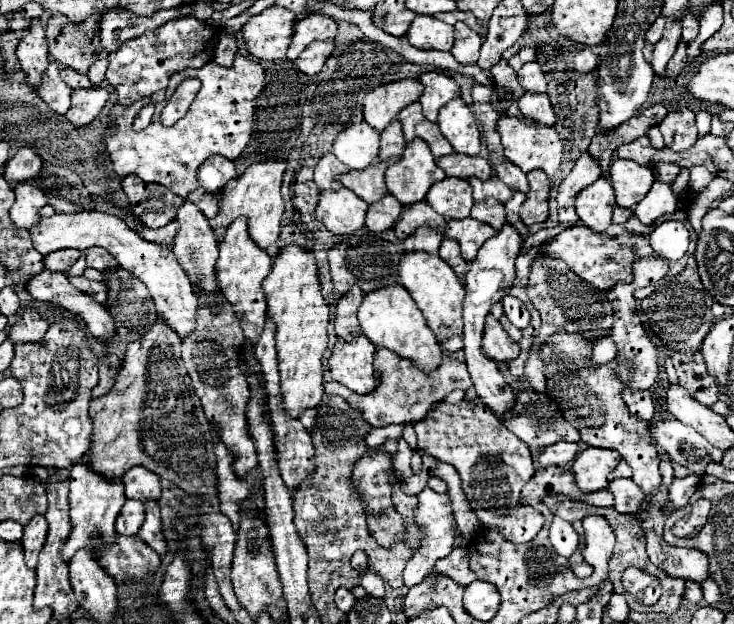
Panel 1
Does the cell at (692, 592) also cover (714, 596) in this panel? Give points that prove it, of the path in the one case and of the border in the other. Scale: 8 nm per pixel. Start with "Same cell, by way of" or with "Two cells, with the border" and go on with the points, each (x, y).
Two cells, with the border (700, 583), (703, 592), (703, 599)

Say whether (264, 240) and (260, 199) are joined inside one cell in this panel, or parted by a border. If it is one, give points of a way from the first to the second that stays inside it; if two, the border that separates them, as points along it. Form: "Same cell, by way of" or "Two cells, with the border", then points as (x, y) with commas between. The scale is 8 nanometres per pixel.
Same cell, by way of (263, 220)

